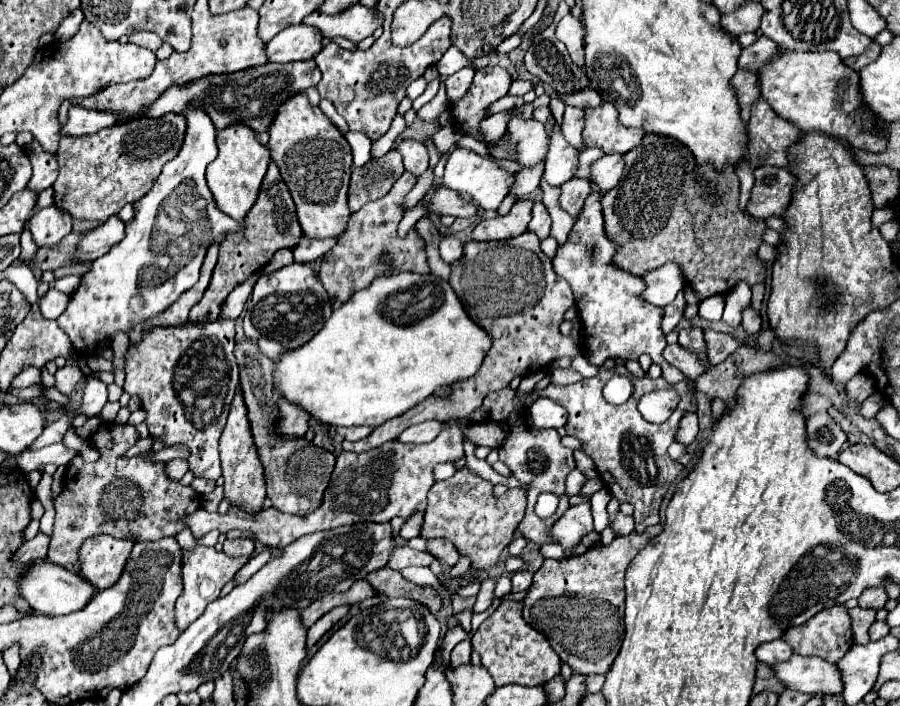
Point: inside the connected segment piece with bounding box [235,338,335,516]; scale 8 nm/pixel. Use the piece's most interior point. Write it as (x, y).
(297, 472)

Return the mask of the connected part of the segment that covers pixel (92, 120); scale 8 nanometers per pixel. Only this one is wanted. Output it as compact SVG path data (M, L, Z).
M79 106L69 108L69 120L67 124L61 126L59 134L61 136L85 136L85 134L95 134L107 126L119 124L119 116L111 112L93 112L85 110Z

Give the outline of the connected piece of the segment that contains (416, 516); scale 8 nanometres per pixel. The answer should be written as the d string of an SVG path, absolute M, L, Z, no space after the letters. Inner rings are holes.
M418 511L409 517L401 529L401 537L404 539L411 539L420 535L423 524L424 512Z

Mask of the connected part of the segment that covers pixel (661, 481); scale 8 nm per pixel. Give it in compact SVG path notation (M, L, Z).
M617 364L617 369L607 370L607 378L583 378L581 382L569 384L569 386L551 384L545 390L531 390L525 396L517 396L517 390L503 388L499 392L487 394L487 398L483 400L483 406L475 414L475 420L459 418L459 422L461 424L507 422L513 412L525 412L539 398L551 398L557 404L569 408L569 422L565 426L567 434L585 442L583 452L595 462L597 474L603 480L603 484L607 486L607 490L611 492L611 496L617 500L631 502L635 506L635 514L633 514L635 532L641 534L641 532L645 532L647 526L659 524L659 504L661 504L665 492L669 490L669 486L683 472L683 466L669 458L667 448L673 442L673 436L677 432L681 416L687 412L697 412L697 402L693 398L693 390L689 388L687 380L681 380L681 382L673 384L673 388L677 388L677 392L681 396L681 406L677 406L677 410L671 414L669 420L665 420L665 424L651 424L639 414L637 402L645 392L653 392L657 388L667 388L671 384L665 378L659 378L659 380L651 380L649 376L631 378L635 384L635 394L631 396L631 400L627 400L621 406L611 406L605 402L601 388L614 373L629 374L625 366Z

